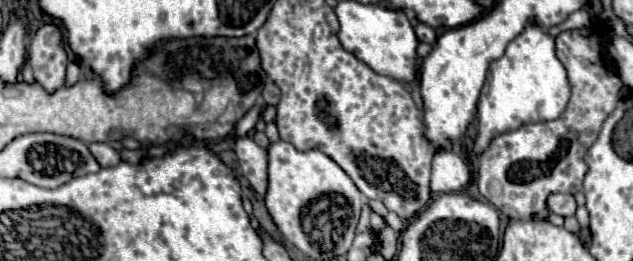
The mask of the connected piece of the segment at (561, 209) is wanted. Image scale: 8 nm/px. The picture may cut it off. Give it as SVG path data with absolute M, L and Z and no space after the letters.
M552 194L548 198L548 208L560 216L574 216L576 214L576 200L572 194Z

